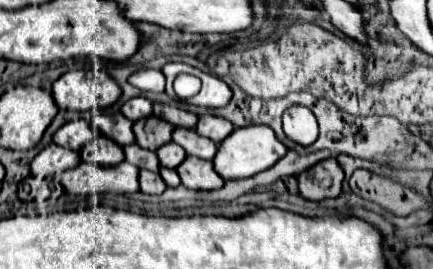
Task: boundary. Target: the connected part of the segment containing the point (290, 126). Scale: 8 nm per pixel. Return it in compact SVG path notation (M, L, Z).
M292 105L286 109L282 115L284 123L284 133L294 141L304 147L312 145L318 139L318 121L310 109L304 105Z

